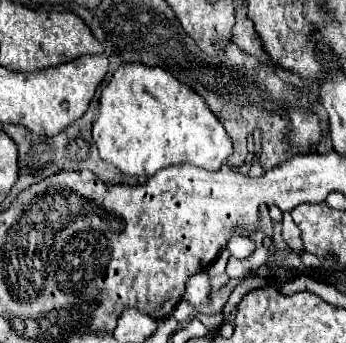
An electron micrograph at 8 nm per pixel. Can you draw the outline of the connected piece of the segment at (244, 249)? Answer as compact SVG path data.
M232 238L227 244L230 256L238 259L245 259L255 251L255 244L248 238Z

